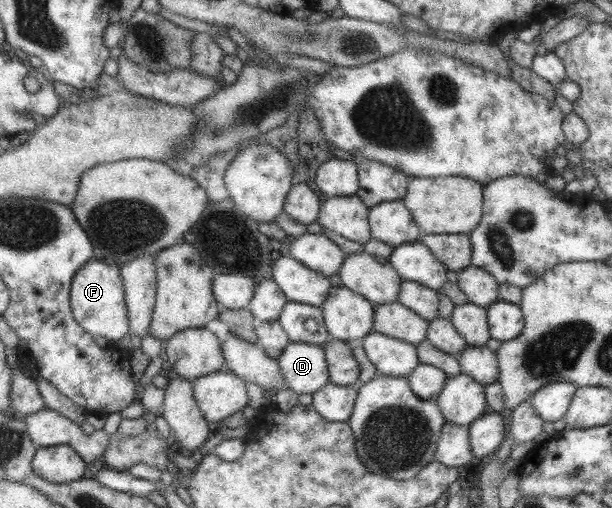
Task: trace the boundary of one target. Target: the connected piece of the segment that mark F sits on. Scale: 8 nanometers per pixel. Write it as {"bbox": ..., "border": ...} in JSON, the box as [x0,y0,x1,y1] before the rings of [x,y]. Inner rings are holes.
{"bbox":[69,261,129,343],"border":[[[101,261],[85,262],[73,274],[69,304],[74,320],[93,337],[104,337],[110,343],[129,333],[127,308],[124,301],[123,281],[118,266]]]}

